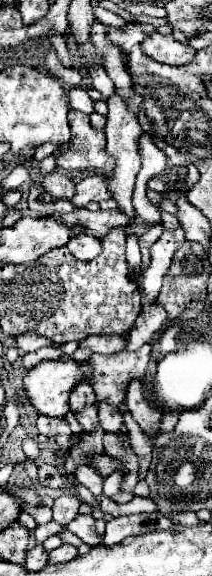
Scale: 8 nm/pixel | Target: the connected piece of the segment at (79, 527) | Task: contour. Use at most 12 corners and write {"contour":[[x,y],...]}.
{"contour":[[78,515],[66,529],[90,547],[102,543],[92,515]]}

